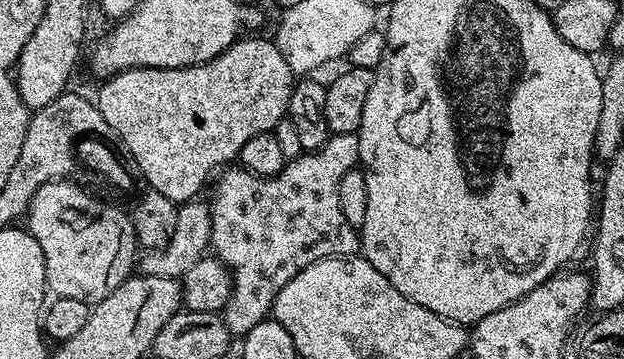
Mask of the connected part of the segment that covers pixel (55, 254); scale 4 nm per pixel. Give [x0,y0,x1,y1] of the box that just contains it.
[27,180,139,304]

